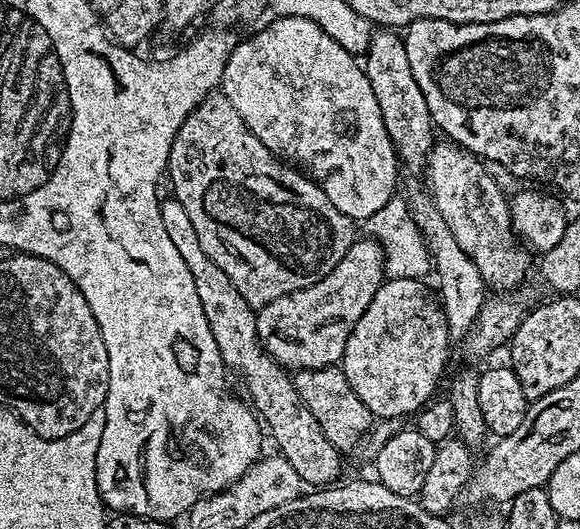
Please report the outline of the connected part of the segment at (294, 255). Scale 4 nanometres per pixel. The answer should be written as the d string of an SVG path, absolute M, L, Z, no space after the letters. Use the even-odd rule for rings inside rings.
M221 94L204 97L200 106L196 106L192 110L192 114L188 114L188 118L184 118L184 122L172 142L168 180L169 176L170 184L174 187L173 199L178 200L180 206L184 206L188 219L192 221L192 227L200 237L200 246L204 246L204 254L208 254L208 258L212 258L212 262L216 262L216 266L220 266L220 270L224 270L224 274L228 274L228 278L232 278L232 286L236 286L236 290L240 290L240 294L244 294L244 302L248 302L255 310L268 306L268 302L276 302L276 298L284 298L284 294L304 290L308 286L320 282L328 274L332 274L336 262L340 262L340 258L344 258L344 254L348 254L348 250L355 242L355 221L340 214L340 210L336 210L336 206L332 206L332 202L328 202L328 194L324 194L324 190L317 180L311 180L305 171L283 162L270 152L268 146L264 146L264 142L260 142L260 138L256 138L256 134L252 134L252 130L248 130L244 118L240 118L240 114L236 114L236 106L232 106L232 102L228 102L228 98Z

